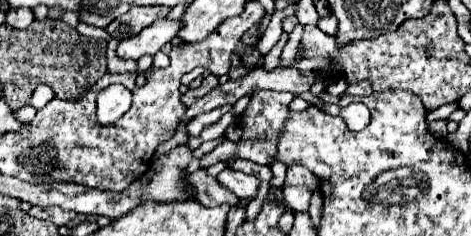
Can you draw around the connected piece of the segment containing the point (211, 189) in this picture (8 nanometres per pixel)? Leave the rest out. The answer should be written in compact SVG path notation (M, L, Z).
M199 169L199 171L191 173L189 183L197 193L197 201L205 203L207 207L215 207L221 203L229 203L231 207L239 205L239 199L235 195L231 195L231 191L223 189L223 185L219 181L215 181L215 177L211 177L207 173L207 169Z

